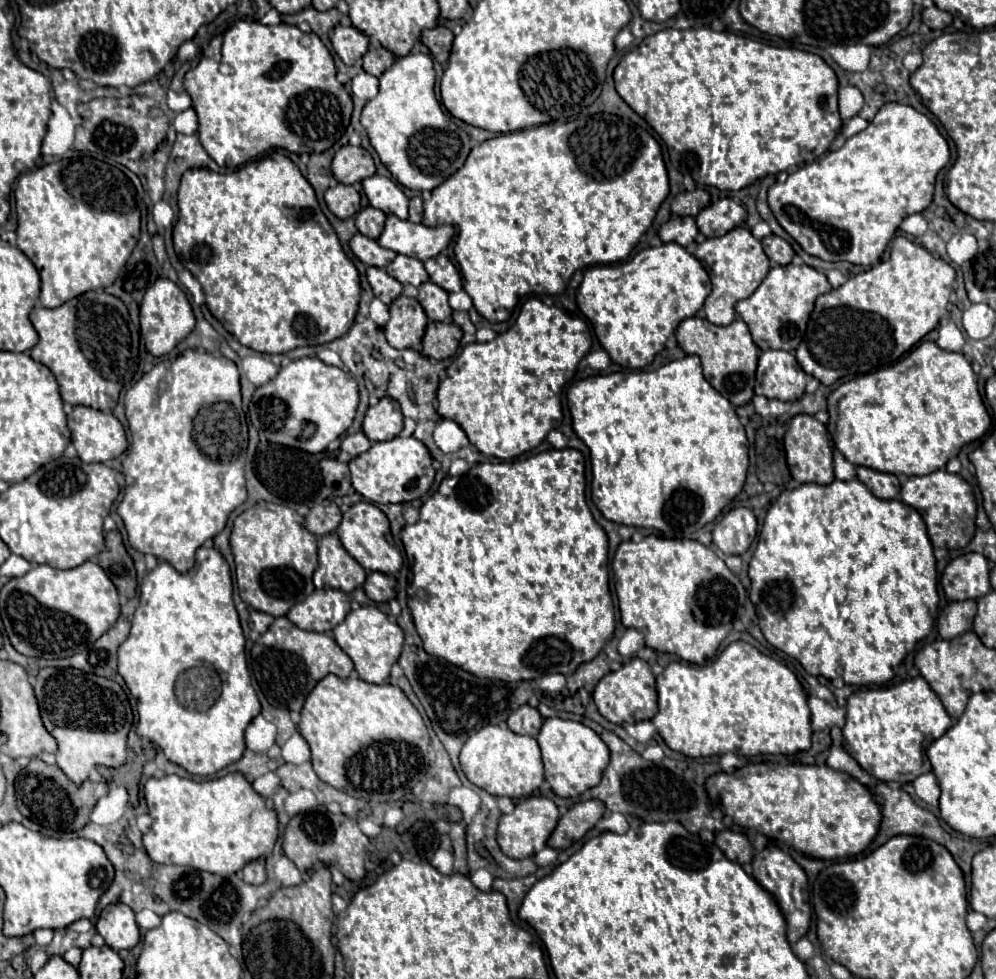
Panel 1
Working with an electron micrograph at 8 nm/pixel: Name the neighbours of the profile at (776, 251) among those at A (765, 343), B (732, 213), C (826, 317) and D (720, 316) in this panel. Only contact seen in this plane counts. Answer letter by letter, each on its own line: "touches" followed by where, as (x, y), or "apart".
A: touches (780, 263)
B: apart
C: apart
D: touches (765, 252)

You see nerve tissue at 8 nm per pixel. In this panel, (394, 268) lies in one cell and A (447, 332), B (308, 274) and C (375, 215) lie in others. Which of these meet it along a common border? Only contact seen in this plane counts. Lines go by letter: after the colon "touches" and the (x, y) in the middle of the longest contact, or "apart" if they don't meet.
A: apart
B: apart
C: apart

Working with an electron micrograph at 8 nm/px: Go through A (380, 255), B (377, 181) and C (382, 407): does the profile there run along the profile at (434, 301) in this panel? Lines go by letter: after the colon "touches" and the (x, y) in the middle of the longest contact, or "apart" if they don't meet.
A: apart
B: apart
C: apart

